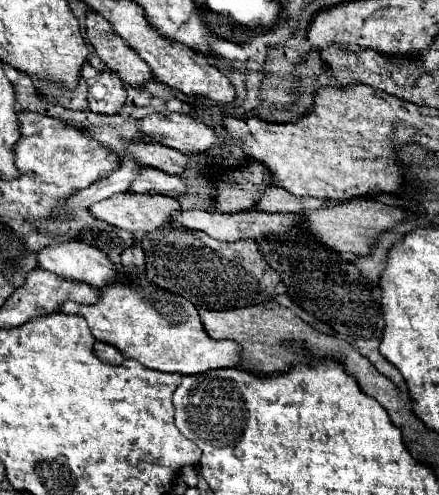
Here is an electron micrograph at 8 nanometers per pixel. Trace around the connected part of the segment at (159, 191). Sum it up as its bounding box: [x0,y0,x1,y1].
[132,167,188,199]

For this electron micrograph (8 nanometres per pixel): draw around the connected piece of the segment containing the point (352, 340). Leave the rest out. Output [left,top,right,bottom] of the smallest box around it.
[174,211,404,387]

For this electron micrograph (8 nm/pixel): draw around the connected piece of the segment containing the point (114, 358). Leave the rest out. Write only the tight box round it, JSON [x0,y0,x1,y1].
[94,341,124,365]

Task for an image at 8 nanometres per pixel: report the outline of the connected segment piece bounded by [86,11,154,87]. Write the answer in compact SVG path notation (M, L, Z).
M90 11L86 17L86 35L106 69L118 73L124 85L146 87L146 83L154 79L150 67L134 51L130 51L122 37L114 33L110 23L94 11Z

